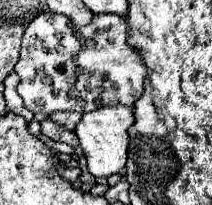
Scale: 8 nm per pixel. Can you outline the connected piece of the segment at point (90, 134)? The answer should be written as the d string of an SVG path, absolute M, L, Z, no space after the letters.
M102 106L98 110L86 112L82 120L78 122L78 128L74 130L80 148L86 156L88 162L88 172L94 174L96 178L112 176L112 174L122 174L126 168L126 158L128 158L128 128L134 124L134 108L132 106Z

